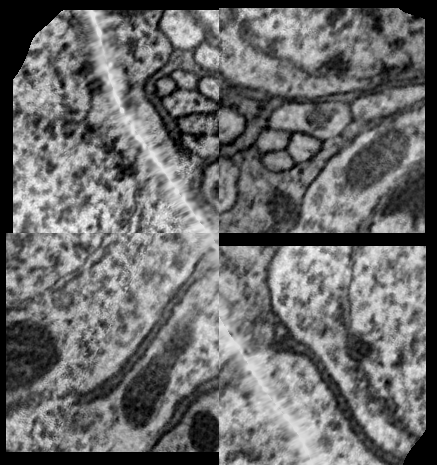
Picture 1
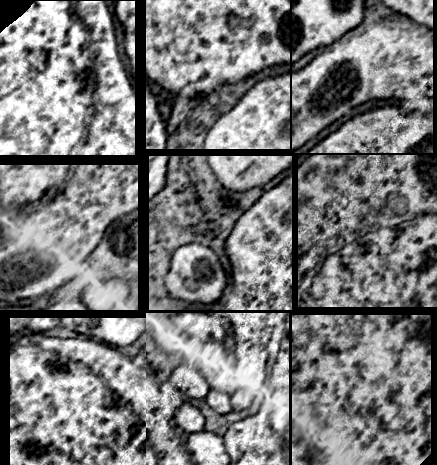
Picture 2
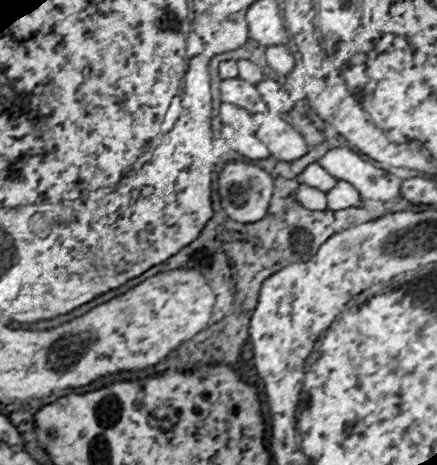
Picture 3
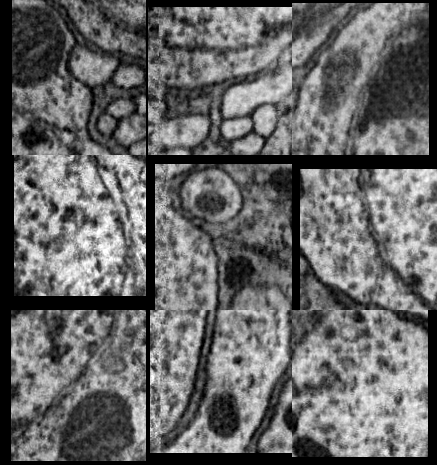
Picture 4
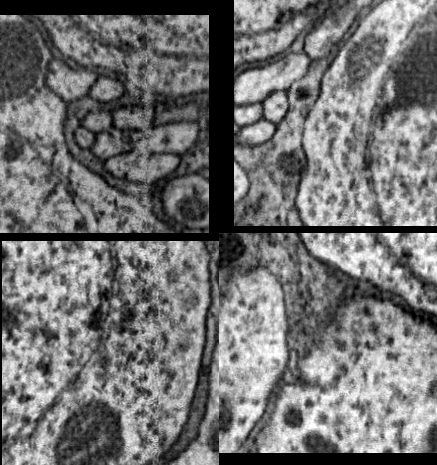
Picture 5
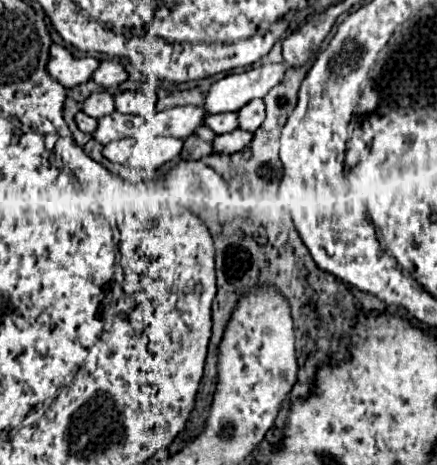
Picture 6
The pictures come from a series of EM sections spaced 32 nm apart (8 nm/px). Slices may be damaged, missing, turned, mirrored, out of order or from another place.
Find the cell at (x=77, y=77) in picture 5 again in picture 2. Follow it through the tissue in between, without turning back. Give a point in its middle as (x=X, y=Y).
(x=206, y=448)

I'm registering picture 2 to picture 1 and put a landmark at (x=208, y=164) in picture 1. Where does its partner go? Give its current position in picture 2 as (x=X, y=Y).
(x=213, y=304)

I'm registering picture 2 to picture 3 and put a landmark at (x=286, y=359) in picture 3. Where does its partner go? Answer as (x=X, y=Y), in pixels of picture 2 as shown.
(x=115, y=114)

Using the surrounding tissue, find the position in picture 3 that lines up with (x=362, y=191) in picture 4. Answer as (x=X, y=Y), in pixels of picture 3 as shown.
(x=345, y=306)

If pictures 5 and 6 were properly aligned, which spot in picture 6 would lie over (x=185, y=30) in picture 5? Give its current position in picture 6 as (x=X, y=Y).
(x=188, y=16)

